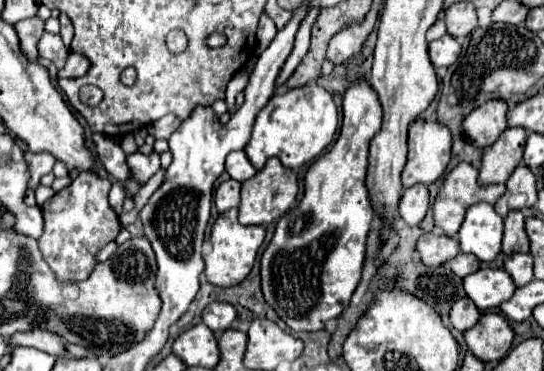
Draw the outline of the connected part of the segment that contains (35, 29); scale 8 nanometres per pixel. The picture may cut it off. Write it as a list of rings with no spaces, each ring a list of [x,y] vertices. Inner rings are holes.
[[[30,17],[30,19],[24,19],[16,25],[16,31],[18,31],[18,37],[20,37],[20,45],[22,45],[22,51],[26,53],[28,59],[38,59],[38,39],[42,37],[44,33],[44,21],[40,17]]]

